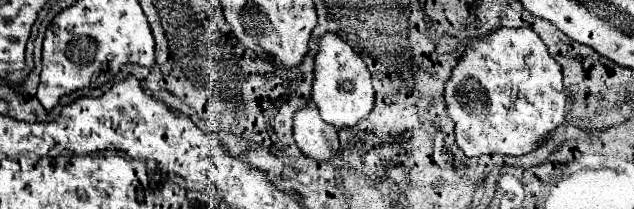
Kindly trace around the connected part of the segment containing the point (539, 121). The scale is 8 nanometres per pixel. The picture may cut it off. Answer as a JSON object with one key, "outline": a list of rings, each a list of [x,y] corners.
{"outline":[[[522,27],[522,29],[498,29],[492,37],[480,37],[480,41],[472,41],[470,47],[472,49],[468,49],[468,53],[460,59],[460,65],[456,65],[456,69],[452,71],[452,77],[450,77],[450,81],[446,85],[446,91],[444,91],[444,97],[446,97],[446,103],[448,103],[448,115],[456,123],[456,143],[458,143],[458,147],[462,149],[462,153],[466,157],[480,157],[480,155],[494,155],[494,153],[500,153],[500,155],[526,155],[526,153],[538,149],[542,145],[542,141],[552,131],[556,131],[558,125],[562,125],[564,115],[566,115],[568,93],[564,89],[564,83],[562,83],[562,67],[550,57],[548,47],[538,37],[538,33],[534,33],[528,27]]]}

